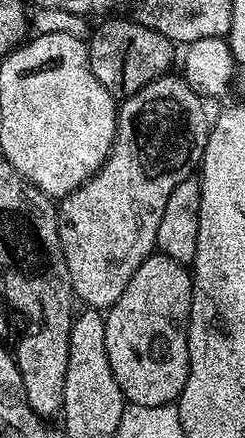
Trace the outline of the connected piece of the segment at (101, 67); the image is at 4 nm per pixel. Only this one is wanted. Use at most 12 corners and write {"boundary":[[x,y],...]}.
{"boundary":[[106,17],[87,42],[114,99],[170,73],[175,43],[132,17]]}

